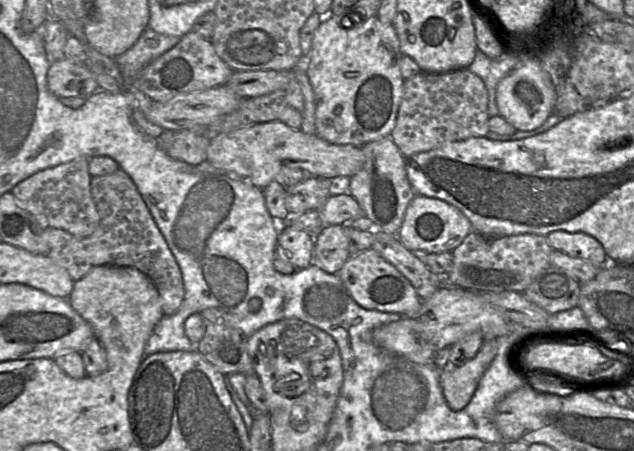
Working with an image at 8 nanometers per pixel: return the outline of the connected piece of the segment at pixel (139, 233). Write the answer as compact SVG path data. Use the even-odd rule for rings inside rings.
M121 169L112 174L91 177L91 196L100 216L98 228L87 237L79 237L63 229L45 229L44 239L50 247L47 256L64 268L74 282L98 266L136 268L154 282L163 314L170 316L176 313L185 295L181 270L132 178Z

